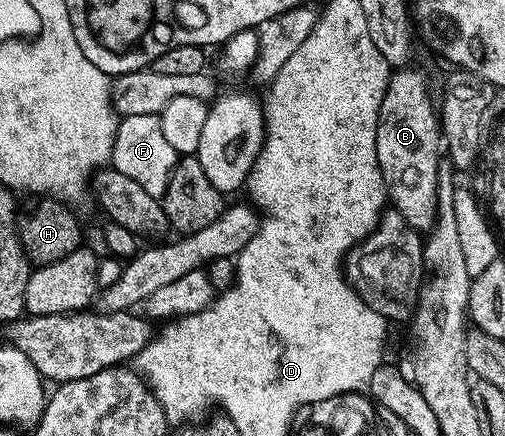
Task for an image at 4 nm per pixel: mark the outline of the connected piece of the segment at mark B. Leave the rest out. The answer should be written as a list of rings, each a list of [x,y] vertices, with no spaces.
[[[397,69],[390,74],[382,105],[379,106],[378,131],[375,133],[375,153],[381,176],[385,182],[385,194],[392,210],[397,211],[416,231],[428,233],[437,218],[437,170],[443,158],[441,121],[435,99],[429,96],[429,83],[421,71]]]

